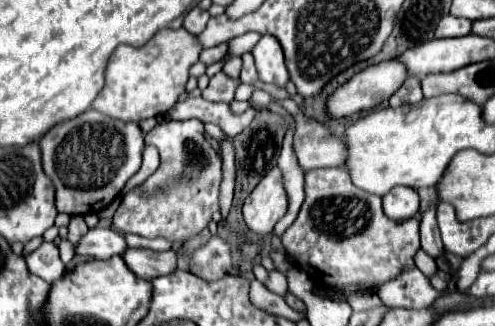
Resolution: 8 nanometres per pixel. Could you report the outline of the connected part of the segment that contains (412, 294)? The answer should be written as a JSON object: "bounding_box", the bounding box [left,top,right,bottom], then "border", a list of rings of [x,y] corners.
{"bounding_box":[377,267,441,309],"border":[[[409,267],[395,279],[383,283],[377,295],[387,307],[421,309],[429,307],[441,293],[431,287],[429,279],[417,267]]]}

